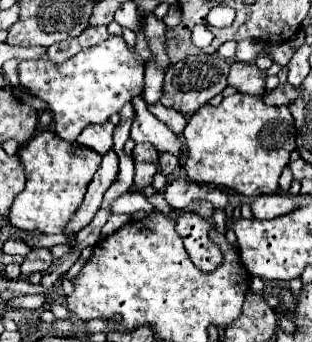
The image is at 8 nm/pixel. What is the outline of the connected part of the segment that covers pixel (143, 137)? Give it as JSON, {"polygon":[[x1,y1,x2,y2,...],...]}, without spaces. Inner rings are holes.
{"polygon":[[138,95,132,99,132,105,136,109,136,119,130,131,130,139,134,143,152,143,158,151,168,151,172,155,176,155,178,159,182,159,182,151,184,145,180,141,178,135,174,135,162,121,158,121,148,109,144,99]]}

